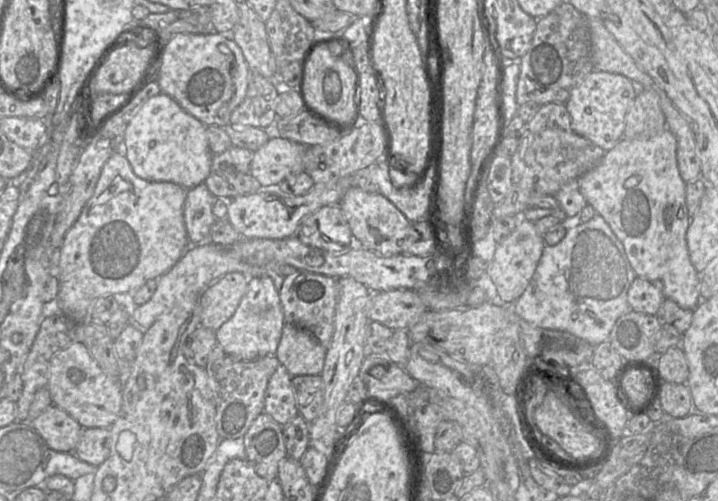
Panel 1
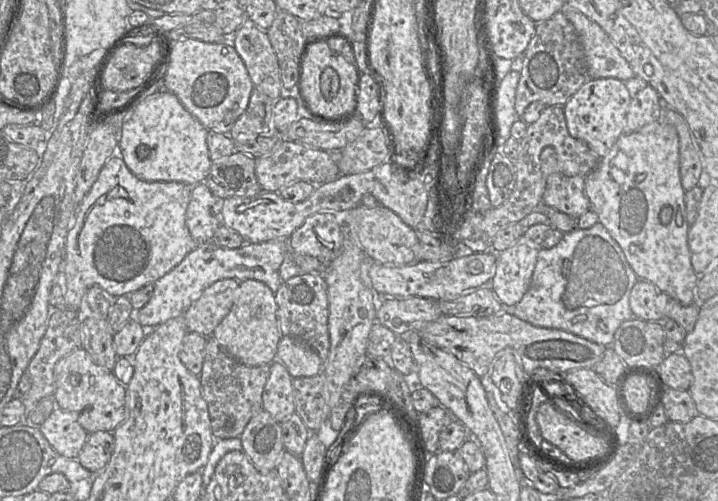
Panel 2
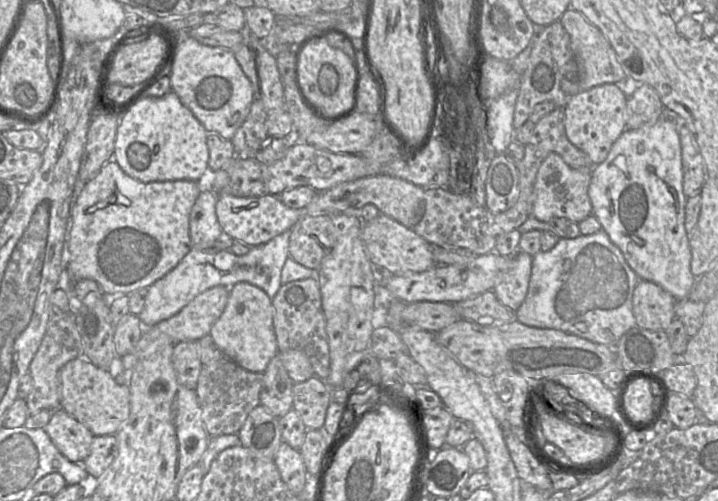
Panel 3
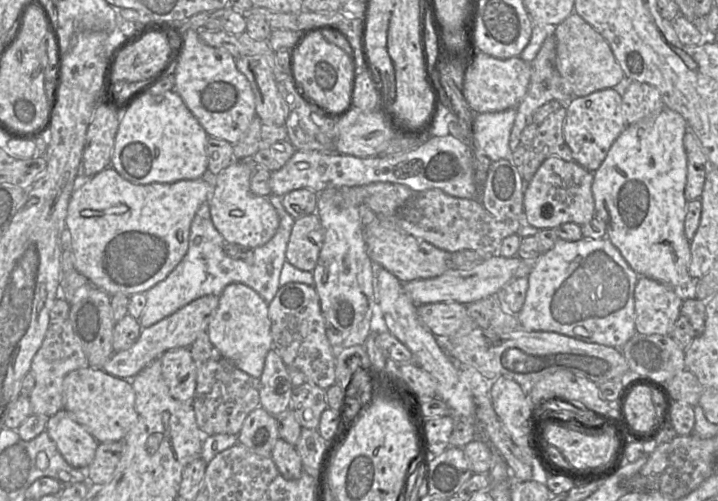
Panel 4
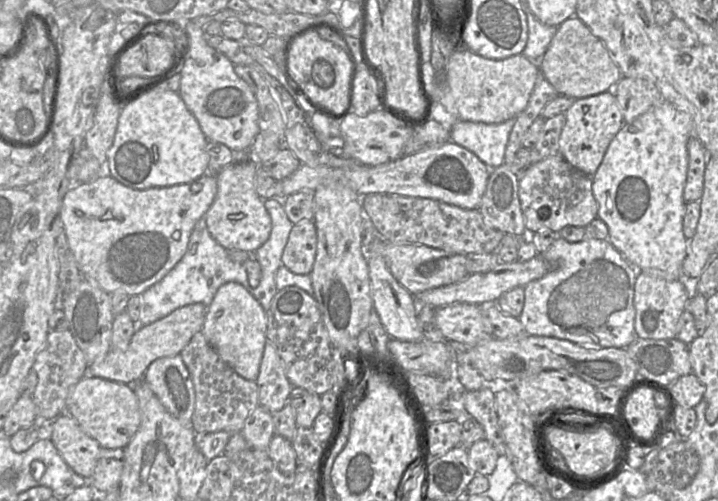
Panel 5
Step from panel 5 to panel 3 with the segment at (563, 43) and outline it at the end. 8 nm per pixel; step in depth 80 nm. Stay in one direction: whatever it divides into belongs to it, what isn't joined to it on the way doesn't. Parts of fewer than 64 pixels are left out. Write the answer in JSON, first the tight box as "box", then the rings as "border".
{"box":[559,8,627,91],"border":[[[569,8],[564,12],[559,21],[570,37],[571,50],[579,69],[580,91],[586,91],[606,83],[615,84],[627,77],[607,38],[580,12]]]}

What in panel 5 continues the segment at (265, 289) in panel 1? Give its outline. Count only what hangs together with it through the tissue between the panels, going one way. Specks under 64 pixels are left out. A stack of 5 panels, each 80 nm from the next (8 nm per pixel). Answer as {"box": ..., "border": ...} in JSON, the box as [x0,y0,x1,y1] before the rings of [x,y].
{"box":[201,282,267,381],"border":[[[227,282],[221,285],[208,306],[201,332],[221,359],[238,375],[256,381],[267,341],[267,316],[258,300],[241,284]]]}

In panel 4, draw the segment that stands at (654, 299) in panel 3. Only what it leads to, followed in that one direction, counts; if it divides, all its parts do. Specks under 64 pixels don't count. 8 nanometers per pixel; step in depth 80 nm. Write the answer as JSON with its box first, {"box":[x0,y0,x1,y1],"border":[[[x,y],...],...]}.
{"box":[634,276,684,335],"border":[[[640,276],[634,292],[637,333],[670,335],[681,315],[684,296],[652,278]]]}

